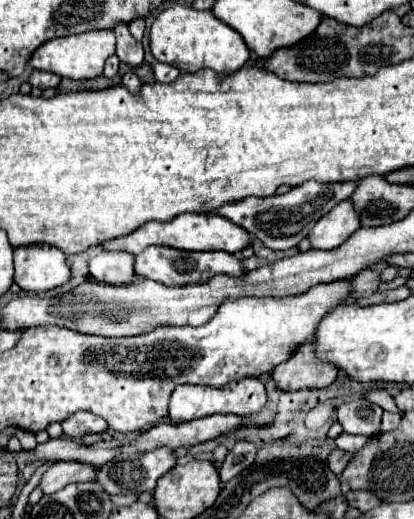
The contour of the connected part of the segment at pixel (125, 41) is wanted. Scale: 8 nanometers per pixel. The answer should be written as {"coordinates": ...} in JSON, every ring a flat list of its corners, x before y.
{"coordinates":[[117,25,113,29,113,33,117,37,117,57,123,63,129,63,133,67,141,65,143,63,143,45,133,39,127,25]]}

